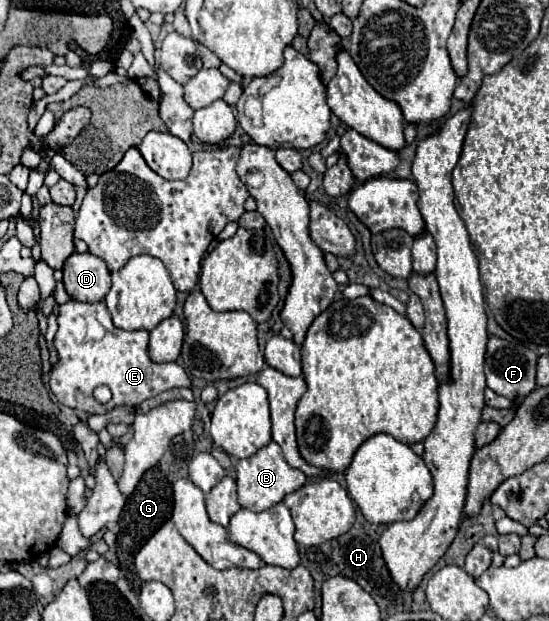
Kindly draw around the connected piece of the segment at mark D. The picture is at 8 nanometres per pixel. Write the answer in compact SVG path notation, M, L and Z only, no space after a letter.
M73 252L65 260L63 284L67 294L79 302L99 302L111 288L111 274L105 262L93 254Z

